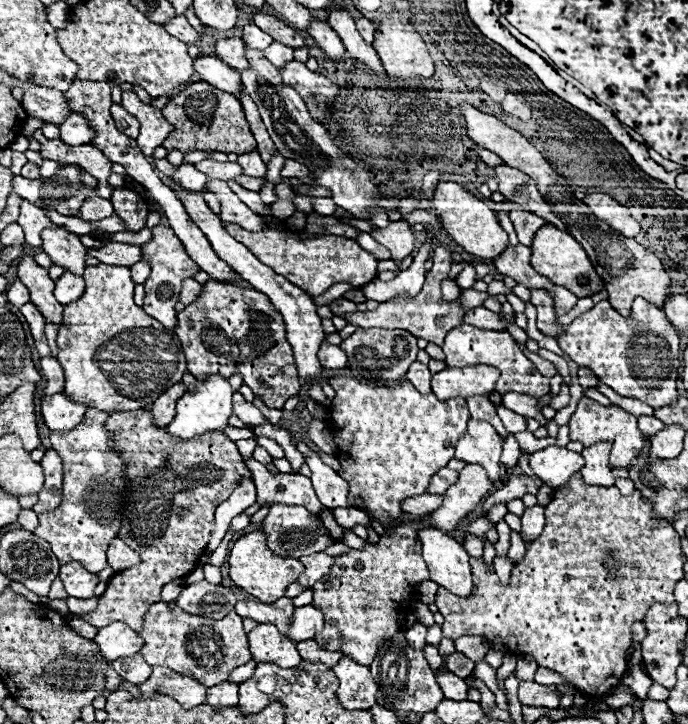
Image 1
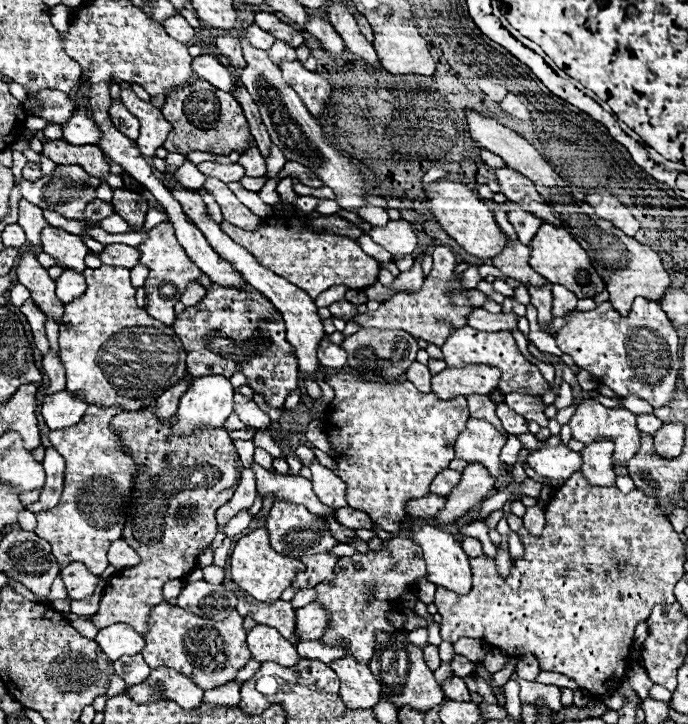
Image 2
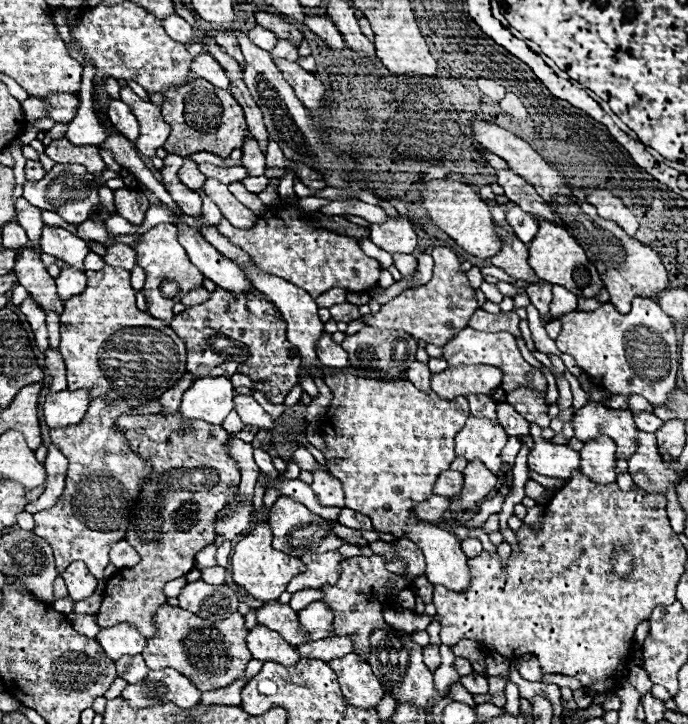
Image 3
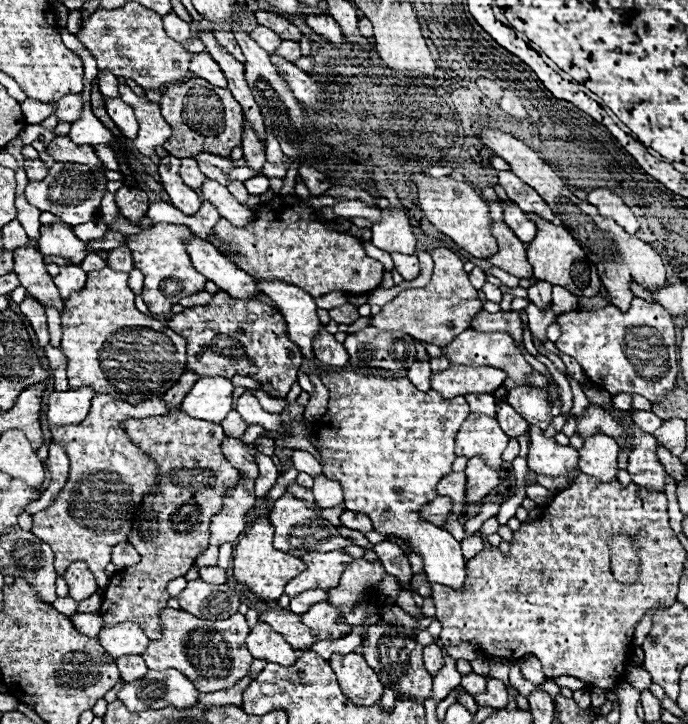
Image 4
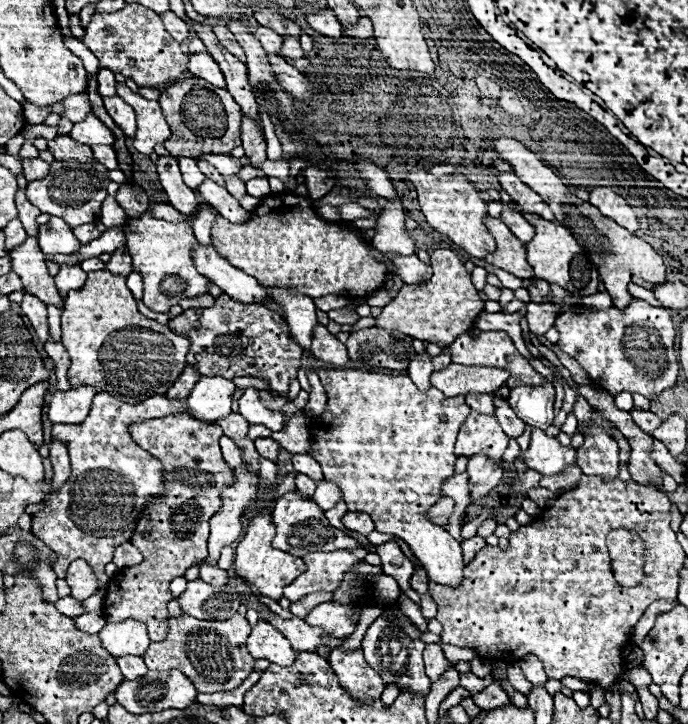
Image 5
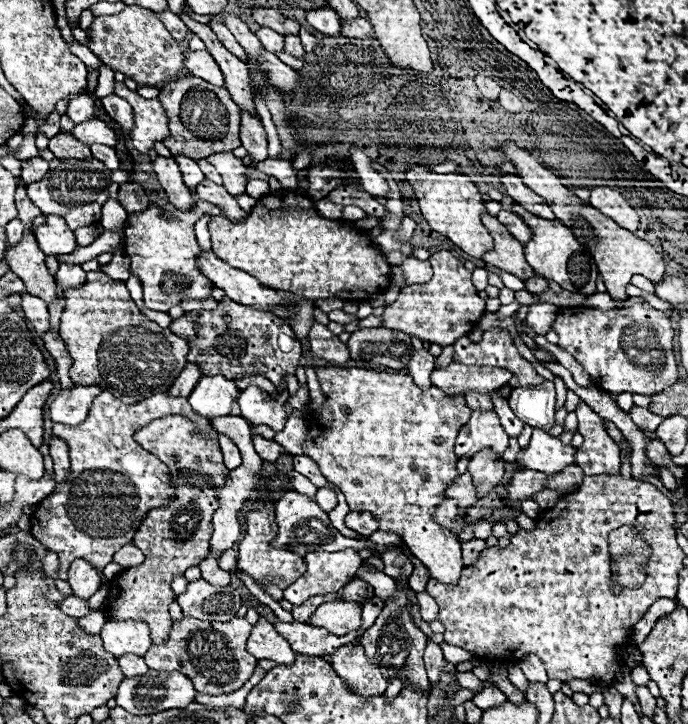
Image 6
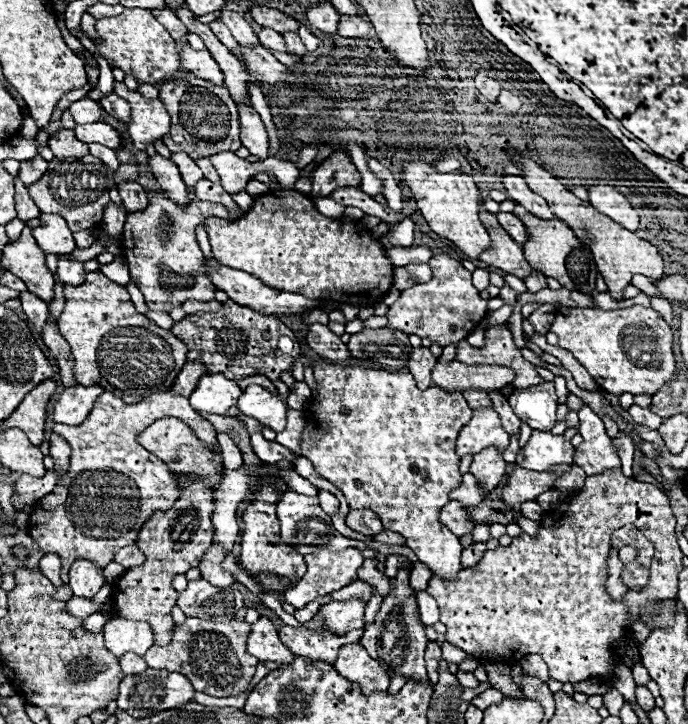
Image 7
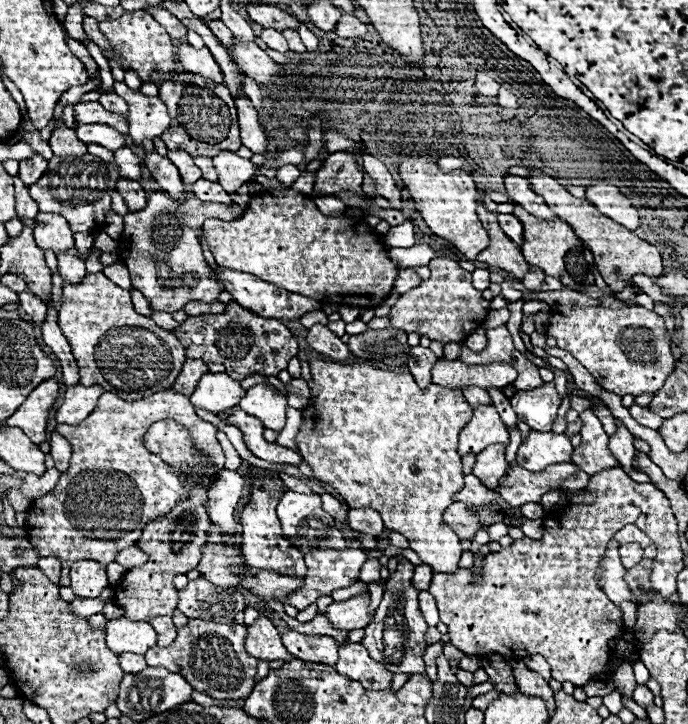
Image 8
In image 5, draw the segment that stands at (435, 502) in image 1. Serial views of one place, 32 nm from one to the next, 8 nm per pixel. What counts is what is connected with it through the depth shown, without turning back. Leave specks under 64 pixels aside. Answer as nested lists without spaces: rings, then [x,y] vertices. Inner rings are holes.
[[[442,496],[436,504],[432,504],[432,508],[428,510],[428,520],[432,520],[438,526],[446,526],[448,518],[454,512],[454,500],[448,496]]]

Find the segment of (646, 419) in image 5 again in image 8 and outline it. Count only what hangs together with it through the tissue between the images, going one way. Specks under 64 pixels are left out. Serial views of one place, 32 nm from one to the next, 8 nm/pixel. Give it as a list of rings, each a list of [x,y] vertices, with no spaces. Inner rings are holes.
[[[634,404],[634,406],[630,406],[628,410],[630,410],[632,418],[634,418],[638,424],[648,426],[648,428],[652,428],[652,430],[658,430],[660,424],[664,422],[660,416],[656,416],[654,412],[650,412],[648,408],[642,408],[642,406],[636,406],[636,404]]]

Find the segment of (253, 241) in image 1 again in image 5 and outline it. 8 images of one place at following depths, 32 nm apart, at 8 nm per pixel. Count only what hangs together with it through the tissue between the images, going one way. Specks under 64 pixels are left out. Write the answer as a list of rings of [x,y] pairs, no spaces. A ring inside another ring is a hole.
[[[292,192],[281,194],[283,207],[276,208],[276,196],[262,200],[254,210],[248,224],[232,224],[218,215],[212,226],[212,244],[220,256],[224,256],[232,266],[252,274],[260,284],[280,284],[292,286],[306,296],[320,298],[328,294],[342,296],[370,296],[374,290],[382,288],[384,278],[388,274],[384,262],[376,260],[368,252],[368,242],[358,234],[340,228],[336,222],[328,222],[318,216],[308,198]]]

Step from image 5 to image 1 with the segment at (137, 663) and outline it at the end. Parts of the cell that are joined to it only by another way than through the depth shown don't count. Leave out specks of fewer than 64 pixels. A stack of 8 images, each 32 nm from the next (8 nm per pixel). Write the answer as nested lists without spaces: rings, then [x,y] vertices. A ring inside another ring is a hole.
[[[140,653],[124,658],[124,660],[116,660],[116,664],[112,664],[112,668],[128,682],[132,684],[142,684],[148,680],[148,676],[152,674],[152,666],[146,664],[146,660],[142,658]]]

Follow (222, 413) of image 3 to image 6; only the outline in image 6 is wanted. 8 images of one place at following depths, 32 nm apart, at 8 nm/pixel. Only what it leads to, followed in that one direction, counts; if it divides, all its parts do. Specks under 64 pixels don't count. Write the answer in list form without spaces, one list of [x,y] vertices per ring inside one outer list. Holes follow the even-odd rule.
[[[202,376],[188,396],[188,402],[196,414],[210,420],[228,416],[236,396],[238,388],[234,380],[226,380],[224,376]]]

